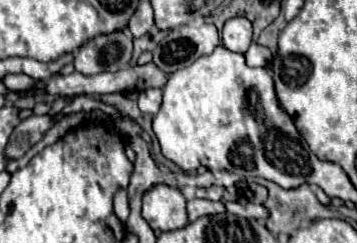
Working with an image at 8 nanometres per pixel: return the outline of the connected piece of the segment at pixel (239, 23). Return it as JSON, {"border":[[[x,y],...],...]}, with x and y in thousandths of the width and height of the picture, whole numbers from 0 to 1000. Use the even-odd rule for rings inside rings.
{"border":[[[658,66],[658,74],[641,74],[625,107],[625,132],[619,132],[619,181],[647,206],[647,214],[686,214],[703,181],[703,91],[681,66]]]}

